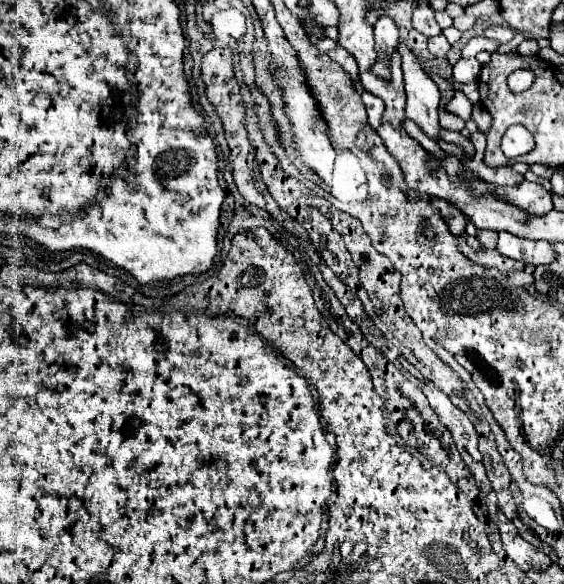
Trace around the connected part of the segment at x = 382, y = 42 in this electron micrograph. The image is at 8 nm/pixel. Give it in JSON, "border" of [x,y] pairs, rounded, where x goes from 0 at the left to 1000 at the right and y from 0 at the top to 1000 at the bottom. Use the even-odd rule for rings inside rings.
{"border":[[[674,29],[663,43],[667,60],[667,84],[670,84],[670,108],[663,111],[663,125],[681,135],[691,135],[688,125],[688,94],[699,80],[706,80],[706,46],[691,29]]]}

